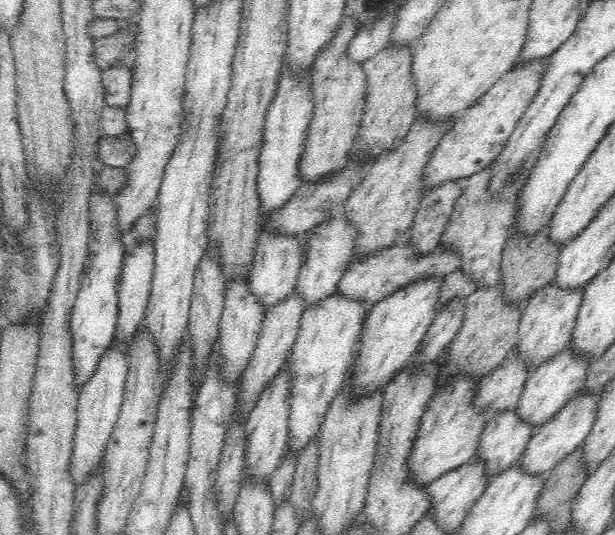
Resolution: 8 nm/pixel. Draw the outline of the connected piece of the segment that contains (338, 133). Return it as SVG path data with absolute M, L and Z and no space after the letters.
M350 17L343 19L333 40L315 59L308 73L312 115L308 121L304 149L298 165L300 185L321 182L330 174L339 172L348 165L358 123L364 111L364 91L366 91L366 76L362 72L362 65L348 60L346 56L346 47L355 36L356 27L355 19Z

